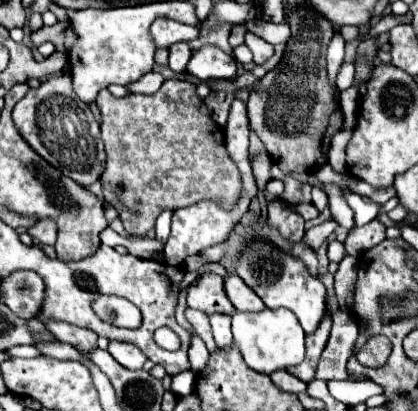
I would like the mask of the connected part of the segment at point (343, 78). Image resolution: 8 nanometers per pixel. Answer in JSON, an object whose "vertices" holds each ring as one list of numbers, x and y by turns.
{"vertices":[[342,64,340,72,338,72,338,78,336,78,340,90,348,90,354,84,354,72,356,72,354,64]]}

